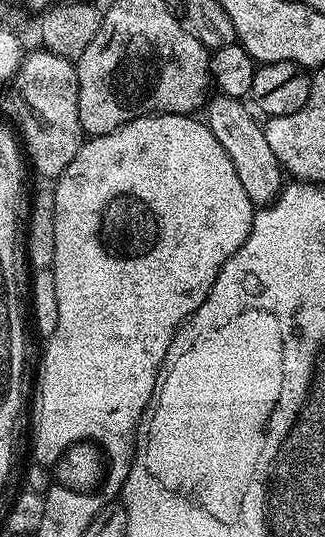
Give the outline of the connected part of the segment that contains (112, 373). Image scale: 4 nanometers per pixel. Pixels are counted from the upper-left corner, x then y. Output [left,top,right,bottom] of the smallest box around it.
[31,113,256,497]

